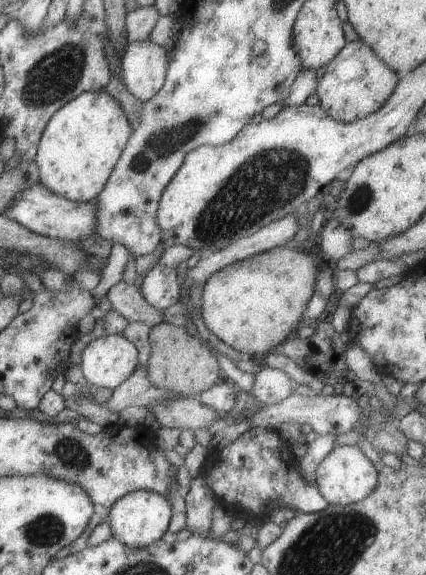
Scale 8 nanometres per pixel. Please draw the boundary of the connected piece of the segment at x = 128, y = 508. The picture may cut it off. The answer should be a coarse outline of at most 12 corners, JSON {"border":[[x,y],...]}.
{"border":[[137,490],[107,510],[111,537],[149,547],[168,530],[170,503]]}

